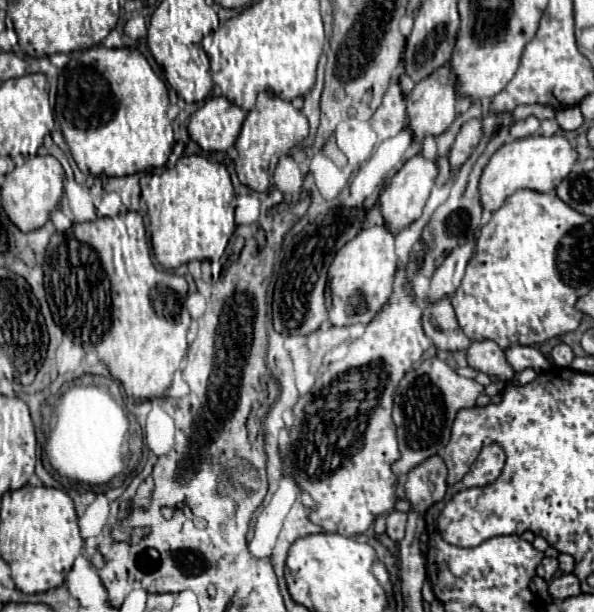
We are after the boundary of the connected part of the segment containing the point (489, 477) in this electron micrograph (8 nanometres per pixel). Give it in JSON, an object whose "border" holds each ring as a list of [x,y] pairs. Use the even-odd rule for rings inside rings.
{"border":[[[497,443],[487,445],[487,447],[479,453],[477,461],[471,465],[469,473],[467,473],[457,485],[449,487],[447,499],[449,499],[451,495],[455,495],[457,491],[471,489],[471,487],[485,487],[485,485],[493,483],[493,481],[501,475],[503,465],[505,465],[505,453],[503,453],[503,449],[501,449]]]}

